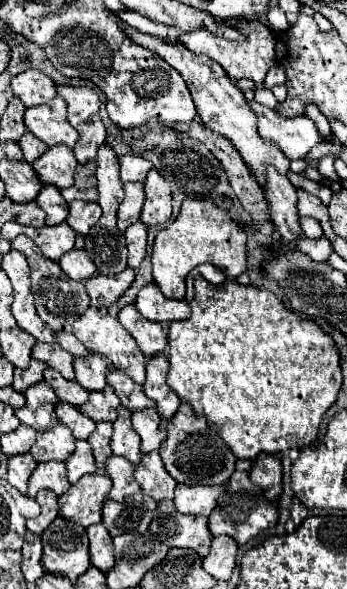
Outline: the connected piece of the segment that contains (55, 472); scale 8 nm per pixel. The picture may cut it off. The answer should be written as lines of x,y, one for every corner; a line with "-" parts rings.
47,462
47,464
37,464
35,472
29,478
29,496
35,498
35,494
43,488
53,490
57,496
69,490
69,480
67,480
67,470
63,462

